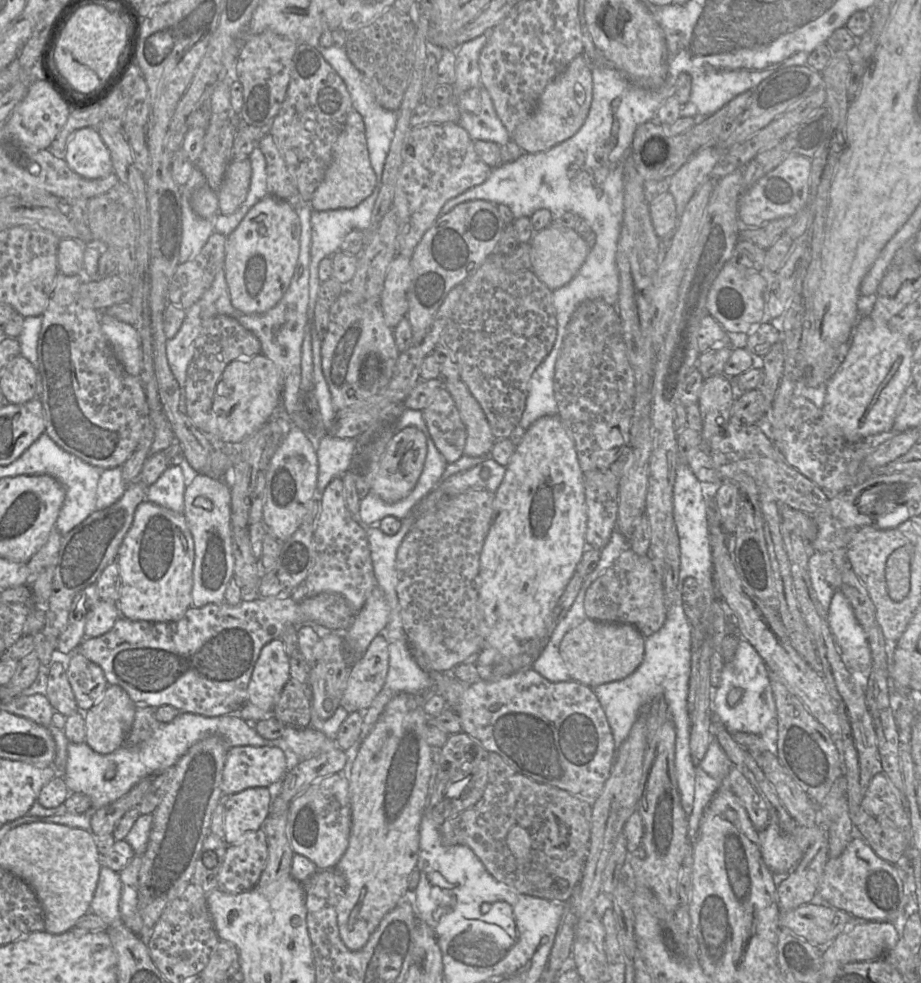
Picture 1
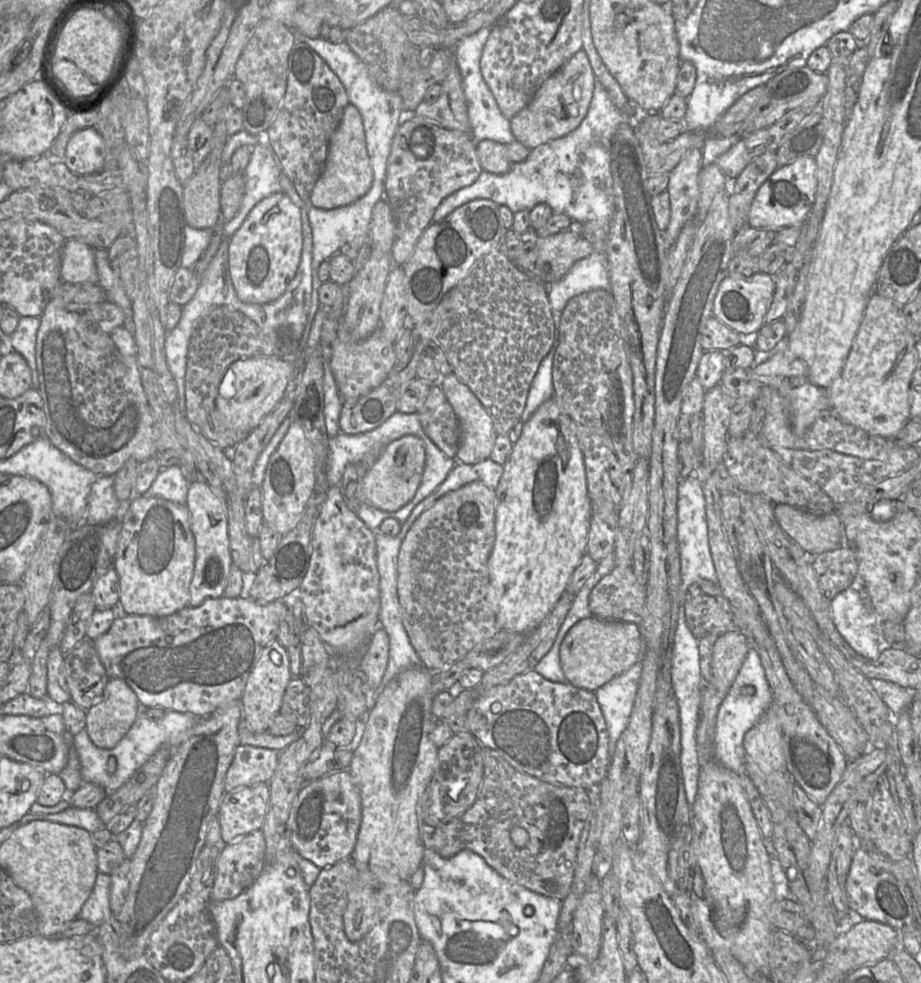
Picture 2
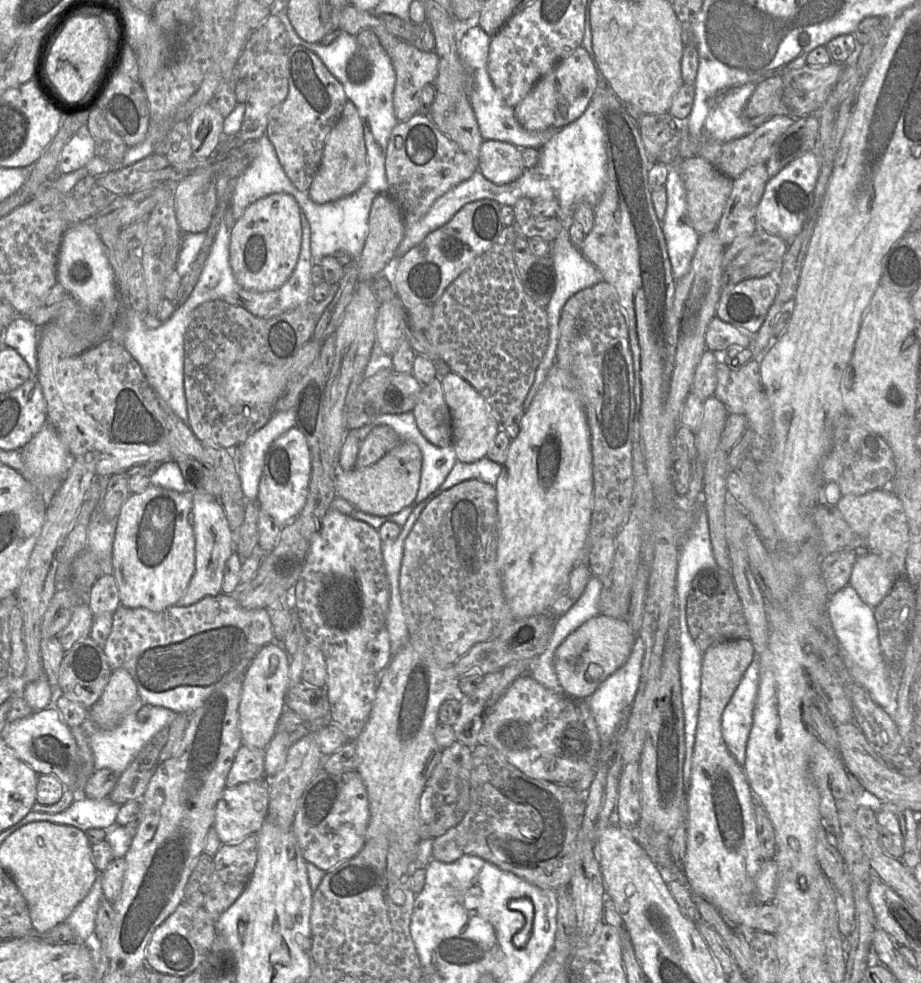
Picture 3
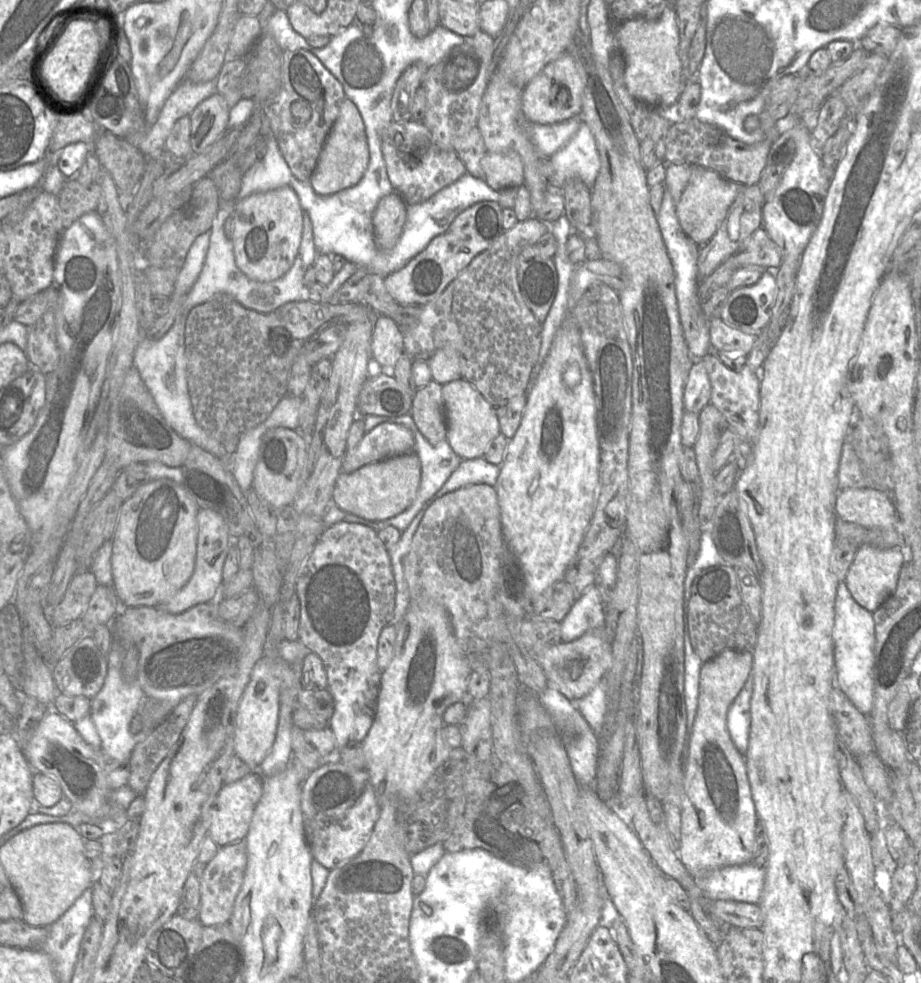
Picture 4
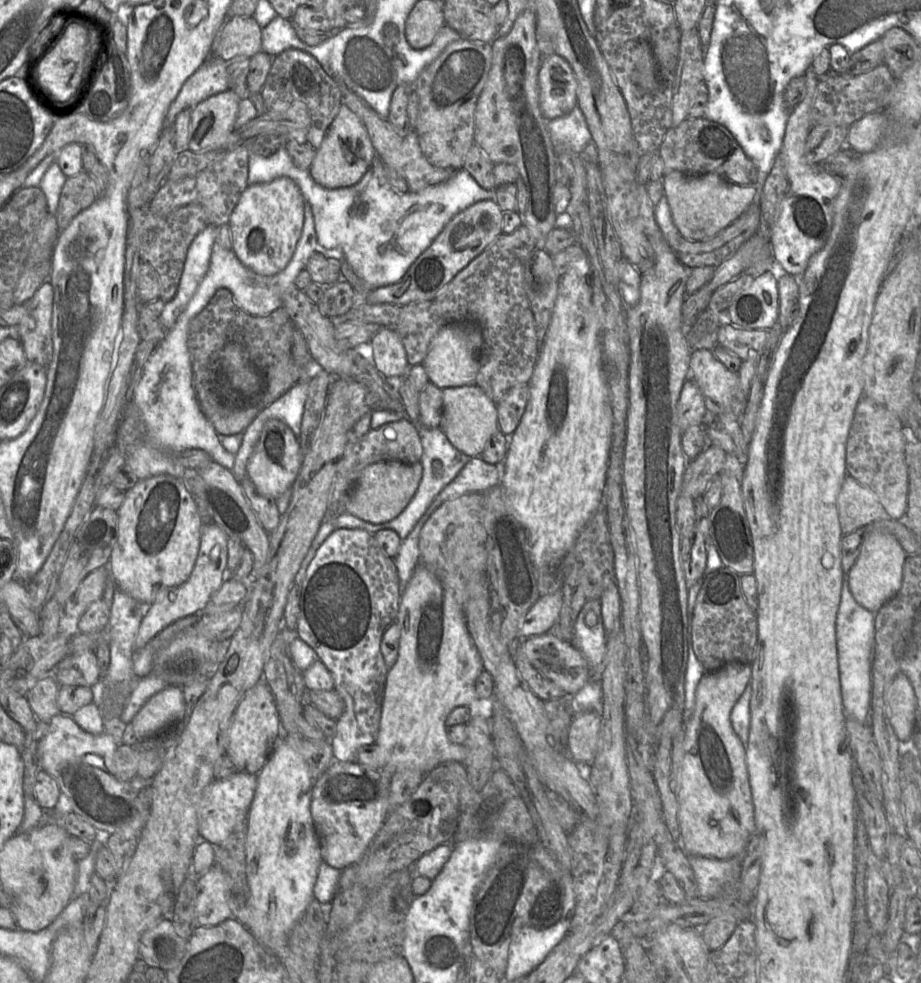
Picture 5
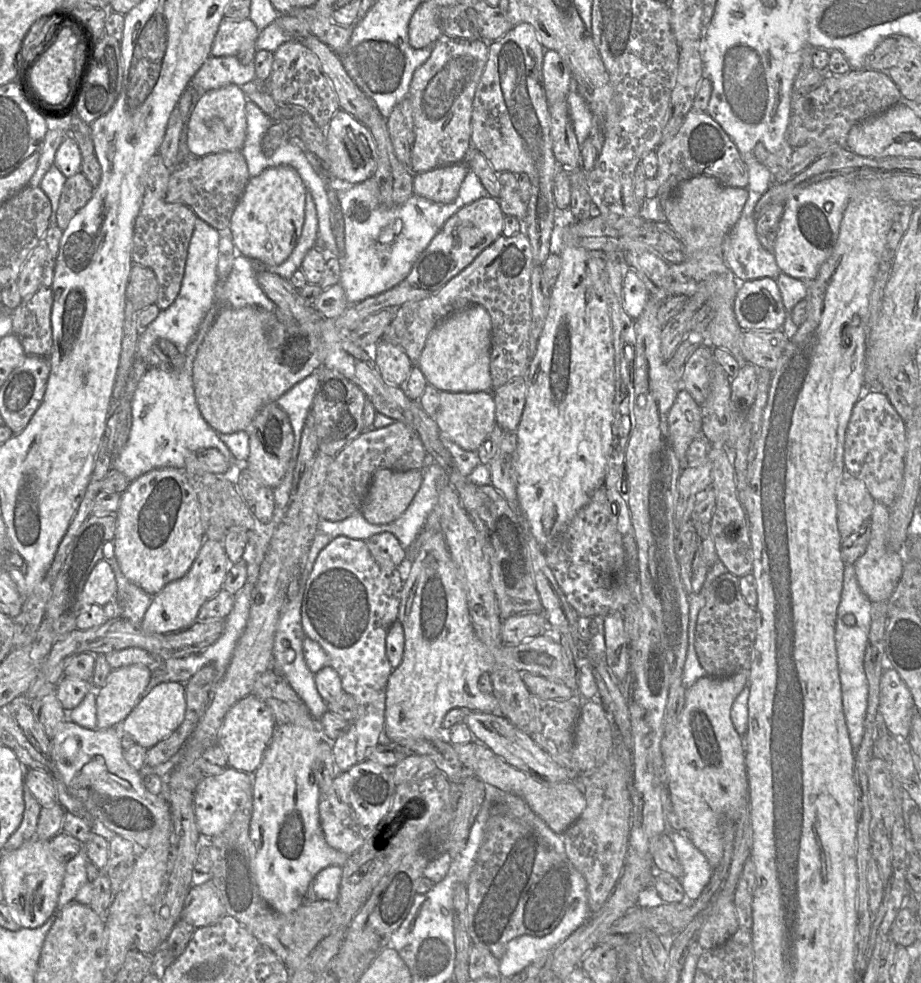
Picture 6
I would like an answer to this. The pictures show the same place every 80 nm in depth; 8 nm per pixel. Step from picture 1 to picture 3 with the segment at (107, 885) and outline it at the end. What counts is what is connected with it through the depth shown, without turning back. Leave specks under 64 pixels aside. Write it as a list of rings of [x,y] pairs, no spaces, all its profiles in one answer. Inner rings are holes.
[[[98,874],[86,897],[76,906],[66,920],[66,923],[76,932],[77,940],[75,941],[90,942],[94,937],[95,919],[102,897],[102,880]]]

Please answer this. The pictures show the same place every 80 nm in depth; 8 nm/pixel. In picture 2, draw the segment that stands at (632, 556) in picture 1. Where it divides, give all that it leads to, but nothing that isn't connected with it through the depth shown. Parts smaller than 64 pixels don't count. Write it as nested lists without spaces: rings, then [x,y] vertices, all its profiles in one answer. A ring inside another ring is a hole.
[[[615,566],[592,589],[589,610],[601,620],[640,625],[644,618],[646,585],[636,578],[632,566]]]

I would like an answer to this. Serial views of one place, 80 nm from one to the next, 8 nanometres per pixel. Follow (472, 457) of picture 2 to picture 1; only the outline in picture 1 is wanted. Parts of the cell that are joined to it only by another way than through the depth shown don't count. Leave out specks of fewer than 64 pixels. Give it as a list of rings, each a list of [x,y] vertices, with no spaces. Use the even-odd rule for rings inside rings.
[[[443,380],[467,431],[463,454],[471,457],[490,455],[495,443],[489,422],[478,401],[462,380]]]

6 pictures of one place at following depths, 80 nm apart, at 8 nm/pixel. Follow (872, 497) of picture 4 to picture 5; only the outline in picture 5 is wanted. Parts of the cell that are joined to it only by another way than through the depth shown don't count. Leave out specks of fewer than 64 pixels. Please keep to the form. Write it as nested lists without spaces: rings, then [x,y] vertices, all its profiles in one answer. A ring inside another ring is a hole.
[[[848,474],[837,498],[837,508],[843,535],[889,518],[874,491]]]

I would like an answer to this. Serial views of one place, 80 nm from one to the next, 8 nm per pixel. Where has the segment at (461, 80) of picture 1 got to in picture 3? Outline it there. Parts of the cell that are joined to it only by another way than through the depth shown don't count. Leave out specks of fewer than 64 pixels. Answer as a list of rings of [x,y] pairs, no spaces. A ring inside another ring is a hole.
[[[479,25],[467,30],[458,43],[458,56],[467,78],[467,95],[474,111],[481,136],[484,140],[498,140],[510,143],[519,149],[523,145],[534,145],[533,131],[524,129],[514,115],[514,108],[508,106],[500,92],[494,86],[487,68],[489,36]]]

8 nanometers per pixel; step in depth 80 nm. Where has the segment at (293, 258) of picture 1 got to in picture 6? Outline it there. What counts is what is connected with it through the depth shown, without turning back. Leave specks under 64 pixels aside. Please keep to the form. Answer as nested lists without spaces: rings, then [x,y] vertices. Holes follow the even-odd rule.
[[[291,166],[268,168],[260,175],[250,177],[229,225],[230,237],[239,254],[270,266],[286,261],[301,236],[305,203],[306,187]]]

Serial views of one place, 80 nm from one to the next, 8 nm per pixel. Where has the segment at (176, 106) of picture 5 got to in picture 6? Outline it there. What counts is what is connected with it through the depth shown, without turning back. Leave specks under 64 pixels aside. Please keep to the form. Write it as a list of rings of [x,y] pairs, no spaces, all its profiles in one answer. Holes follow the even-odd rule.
[[[209,56],[191,79],[190,86],[203,95],[229,84],[241,87],[255,78],[254,62],[242,65],[237,56]]]

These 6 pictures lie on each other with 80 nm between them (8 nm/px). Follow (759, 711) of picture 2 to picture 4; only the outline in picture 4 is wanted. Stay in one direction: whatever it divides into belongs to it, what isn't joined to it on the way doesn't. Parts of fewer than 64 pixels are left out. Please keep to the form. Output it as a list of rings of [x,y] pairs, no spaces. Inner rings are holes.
[[[752,672],[727,712],[727,729],[736,749],[746,753],[751,726],[751,697],[753,693]]]

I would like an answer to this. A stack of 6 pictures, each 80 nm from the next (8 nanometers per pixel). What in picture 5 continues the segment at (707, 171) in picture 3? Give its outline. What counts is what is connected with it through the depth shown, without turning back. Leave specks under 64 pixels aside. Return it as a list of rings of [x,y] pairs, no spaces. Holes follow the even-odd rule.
[[[671,171],[662,178],[674,225],[681,236],[692,242],[703,242],[736,221],[754,202],[754,185],[739,185],[729,182],[715,173],[688,175]]]

